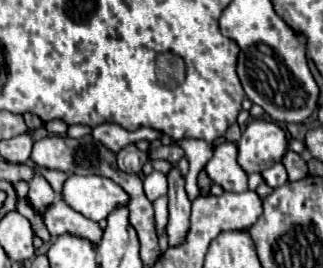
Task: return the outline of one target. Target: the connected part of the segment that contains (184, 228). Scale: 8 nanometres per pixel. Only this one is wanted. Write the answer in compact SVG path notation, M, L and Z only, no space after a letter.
M174 167L168 173L168 243L172 247L180 247L188 235L188 223L190 223L190 201L184 191L184 177Z

